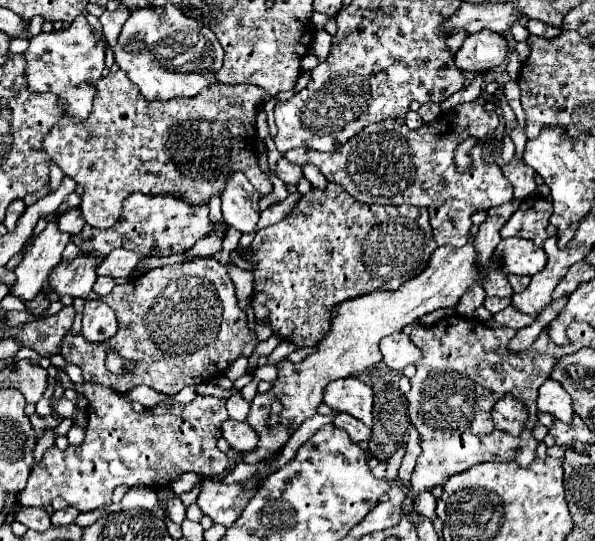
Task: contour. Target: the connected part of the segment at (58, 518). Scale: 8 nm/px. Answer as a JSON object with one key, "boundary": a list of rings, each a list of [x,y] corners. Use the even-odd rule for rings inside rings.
{"boundary":[[[67,507],[65,511],[55,511],[55,513],[51,515],[51,523],[53,523],[53,525],[69,525],[69,523],[73,523],[75,517],[79,517],[79,515],[81,515],[81,513],[75,511],[75,507]]]}

